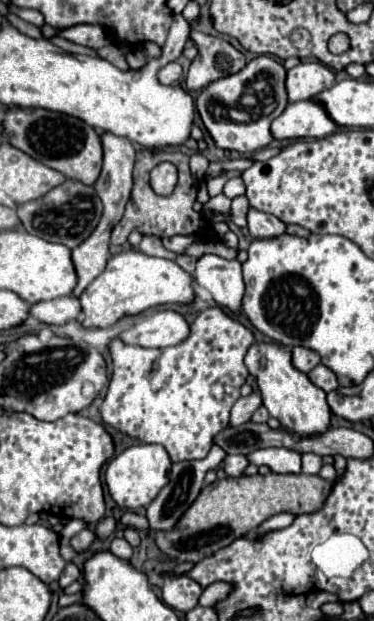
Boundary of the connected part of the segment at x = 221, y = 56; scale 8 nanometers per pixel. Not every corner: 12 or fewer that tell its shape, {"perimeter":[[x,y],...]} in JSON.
{"perimeter":[[199,33],[185,79],[189,91],[245,67],[229,41]]}

